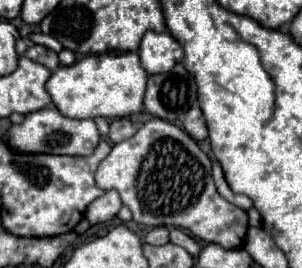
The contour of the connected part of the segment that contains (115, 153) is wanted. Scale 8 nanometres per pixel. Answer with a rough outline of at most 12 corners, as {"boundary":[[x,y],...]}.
{"boundary":[[149,119],[115,143],[95,181],[133,221],[241,249],[247,213],[211,159]]}

